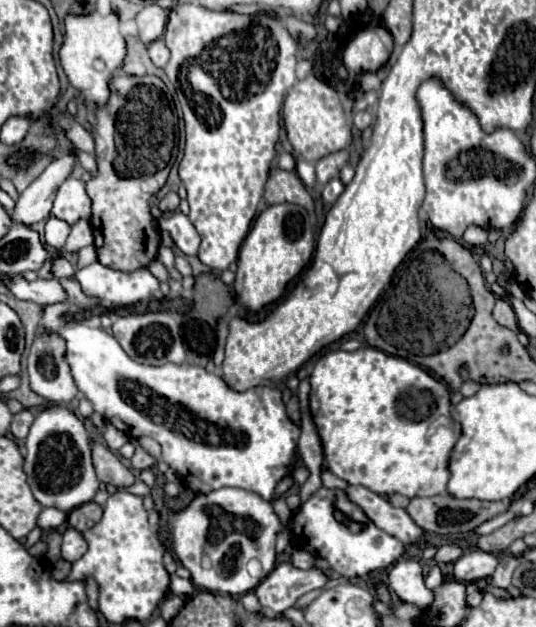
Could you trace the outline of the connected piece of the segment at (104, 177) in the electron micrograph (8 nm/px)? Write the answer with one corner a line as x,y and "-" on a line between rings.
117,73
113,75
111,79
111,97
109,97
109,105
105,109
99,109
97,115
95,115
95,123
93,123
93,131
95,131
95,145
97,145
97,165
99,165
99,171
97,175
87,181
87,193
93,201
93,217
91,217
91,227
93,227
93,235
95,235
95,247
97,247
97,255
99,255
99,261
103,265
109,265
109,267
115,267
115,269
121,269
121,271
133,271
133,269
139,269
139,267
147,267
155,255
157,255
157,247
159,247
159,233
157,233
157,227
149,215
149,199
165,185
169,172
171,169
163,169
151,177
131,177
131,179
125,179
125,177
119,177
117,171
113,169
113,151
115,151
115,117
117,117
117,111
125,105
127,97
121,101
121,95
117,95
113,91
113,81
119,81
115,79

